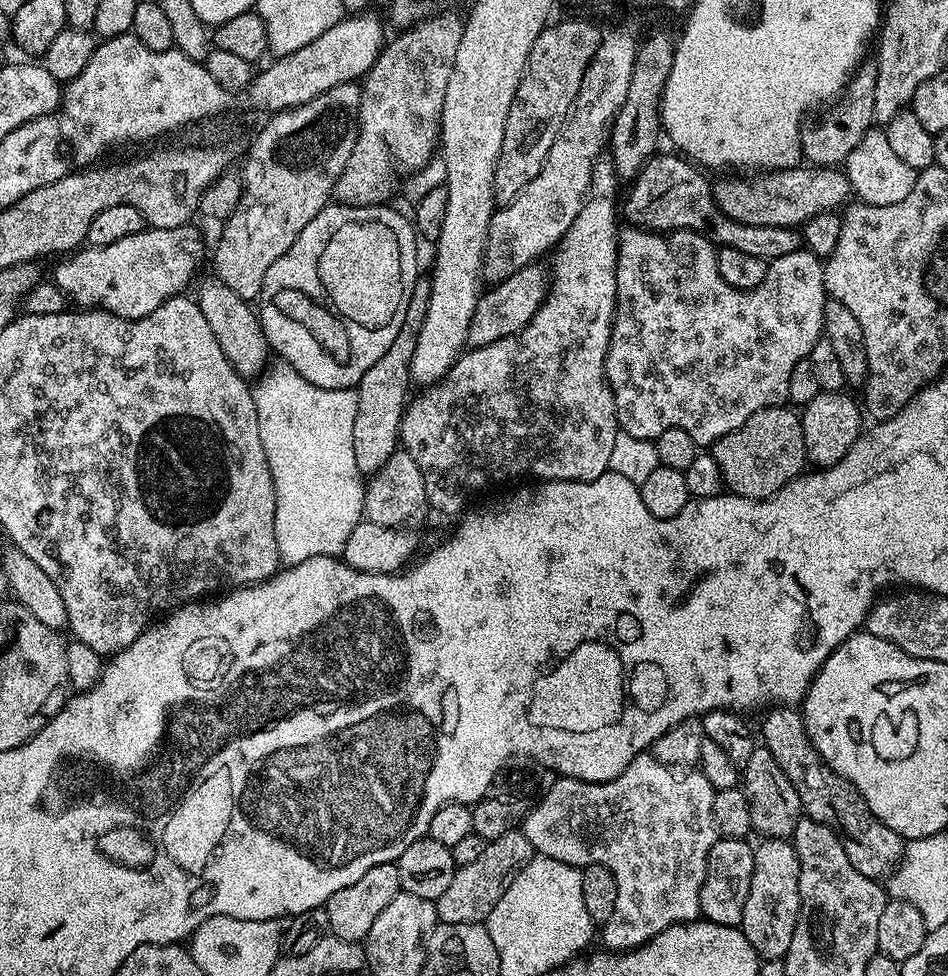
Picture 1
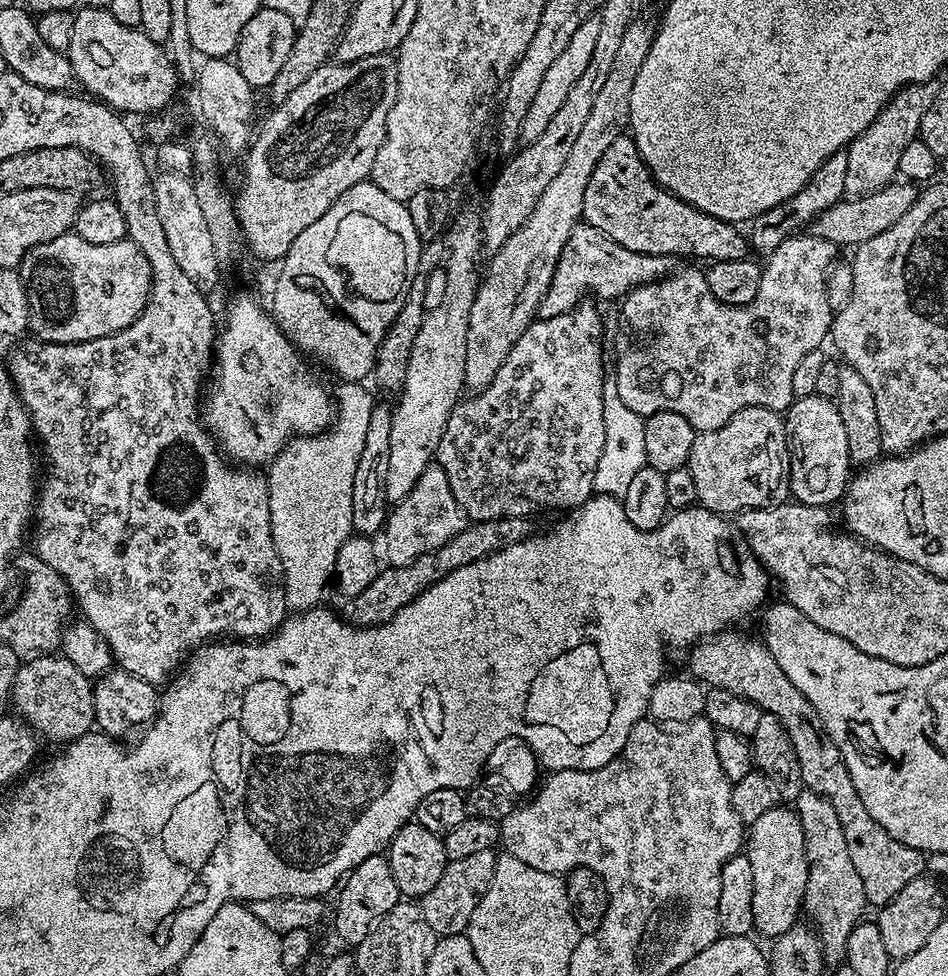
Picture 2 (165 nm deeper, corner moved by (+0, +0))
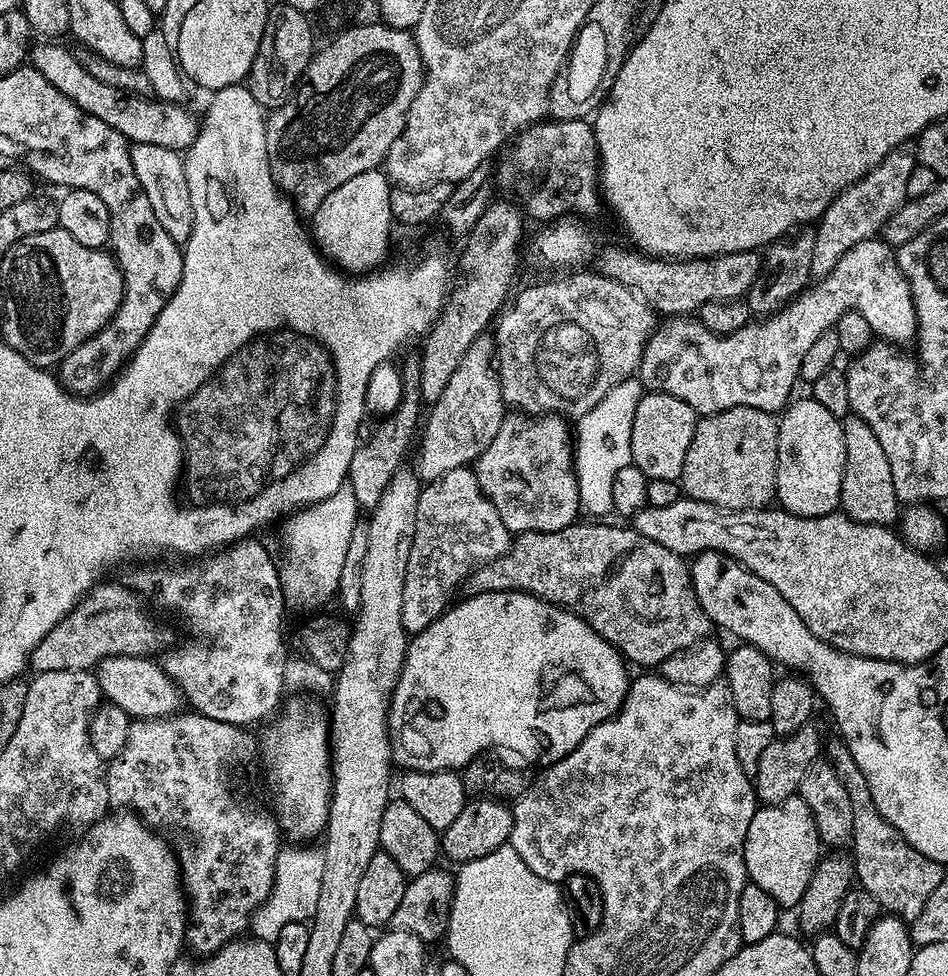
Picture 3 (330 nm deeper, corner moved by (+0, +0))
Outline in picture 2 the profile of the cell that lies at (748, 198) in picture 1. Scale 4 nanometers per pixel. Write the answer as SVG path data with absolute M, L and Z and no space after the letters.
M893 182L874 190L868 196L853 196L839 200L828 210L822 210L822 214L818 214L818 218L812 221L811 235L826 238L826 242L837 246L855 246L862 242L870 242L870 238L878 238L882 230L890 230L890 226L894 226L894 222L898 222L898 218L902 218L902 214L906 214L910 206L914 206L917 195L918 188L915 183Z

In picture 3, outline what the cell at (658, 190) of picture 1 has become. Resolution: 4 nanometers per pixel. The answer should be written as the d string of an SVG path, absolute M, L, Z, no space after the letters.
M548 118L532 124L507 145L499 160L496 172L494 168L495 187L509 192L504 193L509 197L528 195L522 208L529 217L544 220L540 222L555 222L569 214L592 216L600 204L602 208L602 192L598 187L600 151L596 149L593 125L587 119Z

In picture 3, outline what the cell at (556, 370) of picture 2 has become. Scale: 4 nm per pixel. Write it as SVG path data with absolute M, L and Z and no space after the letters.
M508 414L505 415L494 442L474 462L478 486L494 502L502 522L509 532L553 532L577 523L580 512L576 457L574 455L574 432L565 417L555 414Z

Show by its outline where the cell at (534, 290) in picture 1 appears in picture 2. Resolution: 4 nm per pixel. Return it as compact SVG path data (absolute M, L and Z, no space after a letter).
M583 222L576 224L574 230L570 230L570 238L566 238L566 246L558 258L554 278L550 278L550 290L546 290L540 303L539 319L545 320L558 314L566 314L566 310L591 297L588 296L591 292L597 296L597 301L619 301L638 286L663 280L670 272L668 264L669 257L626 250L626 246L618 246L618 242L602 234L602 230Z

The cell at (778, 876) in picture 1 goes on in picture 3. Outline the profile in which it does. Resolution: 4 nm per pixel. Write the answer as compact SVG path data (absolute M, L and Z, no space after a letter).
M798 794L786 798L786 802L757 807L754 818L750 818L750 830L746 830L744 861L749 881L762 886L776 905L784 910L799 905L806 886L810 886L810 874L814 874L821 859L822 845L814 814L810 814L810 806Z

